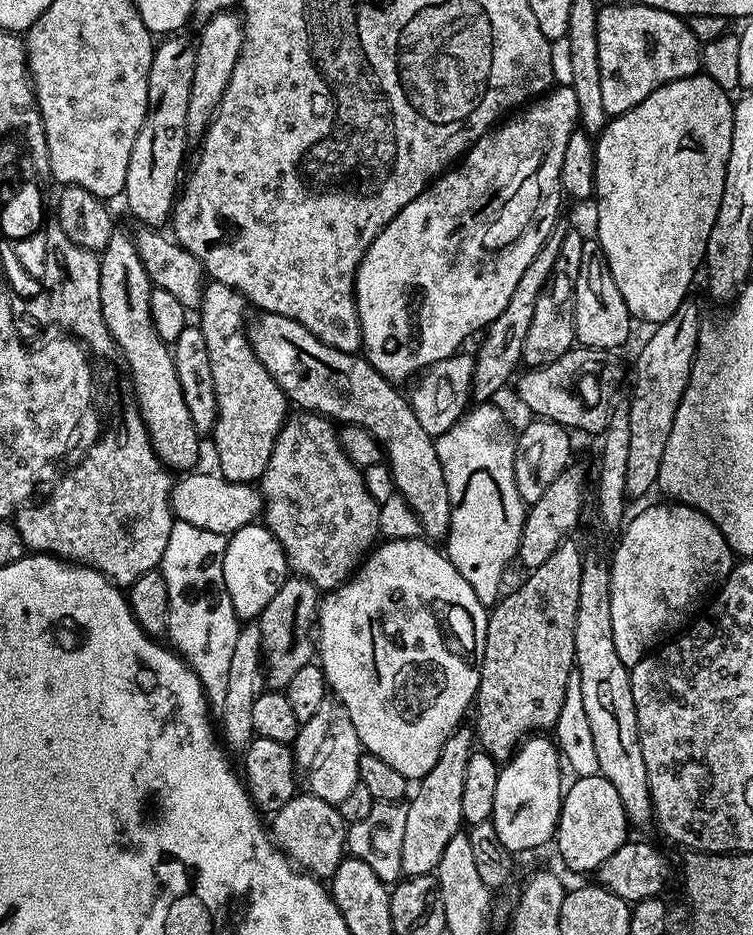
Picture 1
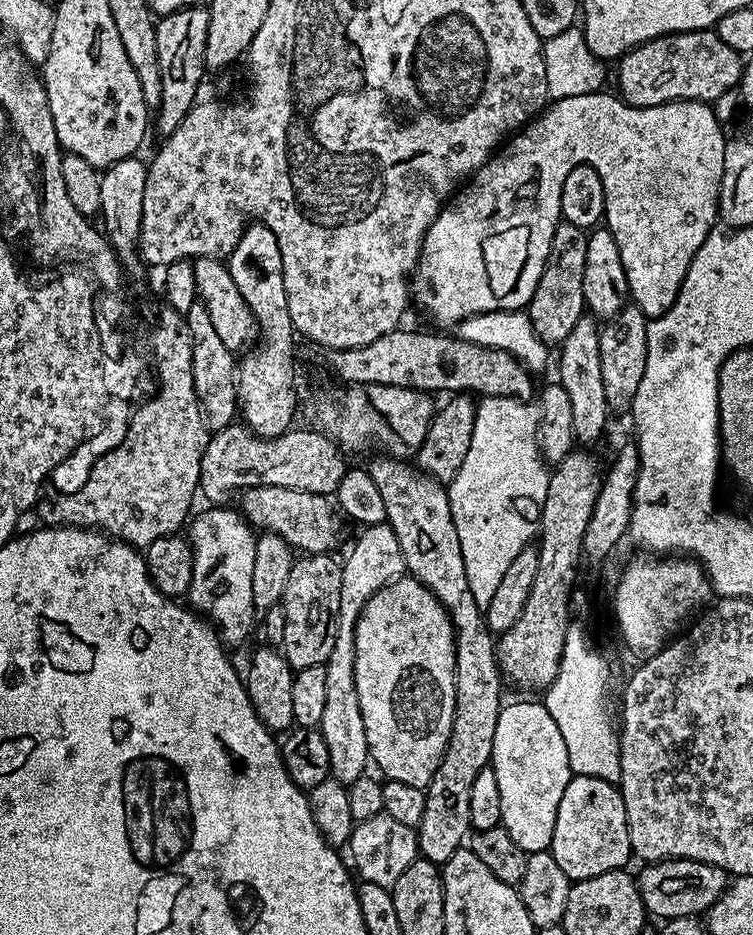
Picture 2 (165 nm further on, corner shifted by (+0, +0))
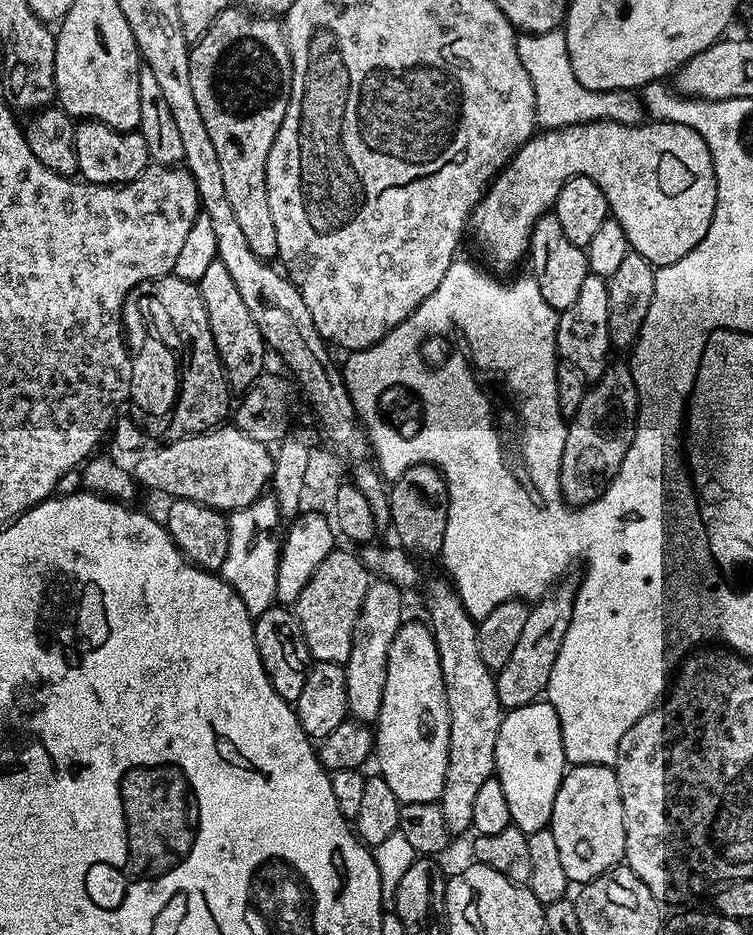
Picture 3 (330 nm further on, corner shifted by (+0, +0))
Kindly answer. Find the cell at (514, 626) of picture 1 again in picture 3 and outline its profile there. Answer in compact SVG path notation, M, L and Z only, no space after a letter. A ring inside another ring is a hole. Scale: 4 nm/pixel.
M609 363L602 378L591 381L588 393L582 398L582 406L567 421L566 442L562 446L560 459L560 493L569 506L583 506L595 500L598 490L603 490L610 480L620 473L622 462L626 458L626 450L636 433L636 417L640 406L640 395L634 382L631 363Z

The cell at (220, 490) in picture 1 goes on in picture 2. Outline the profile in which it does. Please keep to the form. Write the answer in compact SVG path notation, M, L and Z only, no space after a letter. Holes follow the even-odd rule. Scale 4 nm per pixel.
M262 486L243 489L239 500L239 511L253 529L278 534L293 550L304 554L328 554L340 544L341 517L328 496L282 486Z

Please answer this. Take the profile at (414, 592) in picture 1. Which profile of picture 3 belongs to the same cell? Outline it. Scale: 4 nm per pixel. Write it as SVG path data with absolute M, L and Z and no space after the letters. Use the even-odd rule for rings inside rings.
M412 618L401 624L394 642L390 646L386 666L386 690L382 694L382 710L374 721L374 760L380 763L378 774L394 790L401 804L410 802L437 802L446 782L446 762L448 761L448 739L450 738L450 718L448 703L442 682L442 666L432 629L427 623L420 624Z

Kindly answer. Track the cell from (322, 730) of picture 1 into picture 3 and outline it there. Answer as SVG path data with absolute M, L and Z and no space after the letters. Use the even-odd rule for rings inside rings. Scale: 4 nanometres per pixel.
M376 578L369 583L366 598L360 607L358 622L354 626L354 642L350 648L350 658L344 665L346 674L346 696L348 714L351 719L371 725L382 710L382 694L386 690L386 666L390 646L406 619L404 613L405 593L397 584Z

